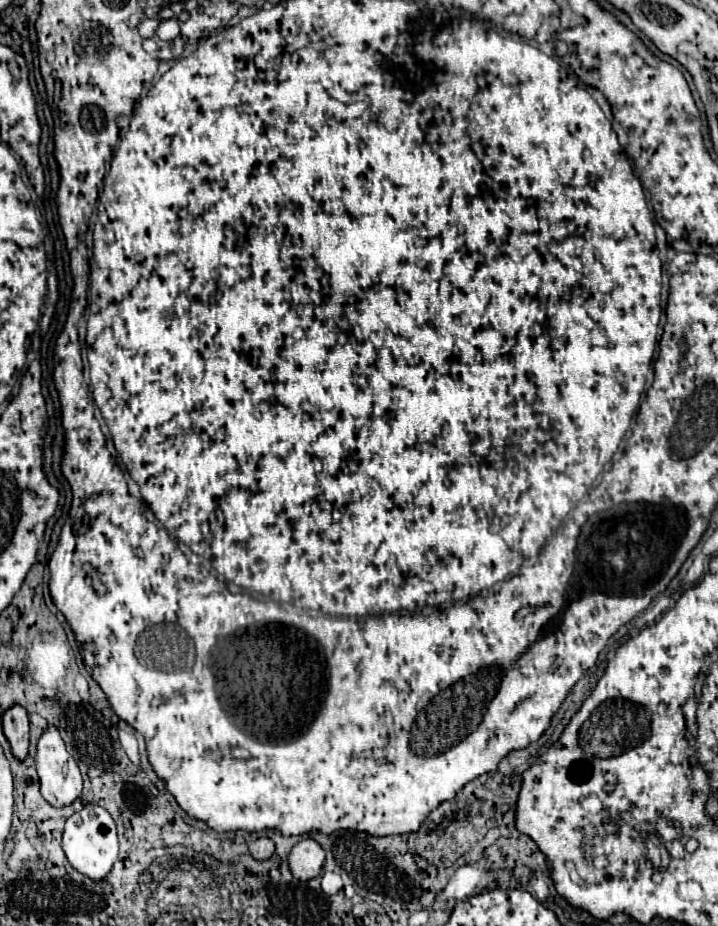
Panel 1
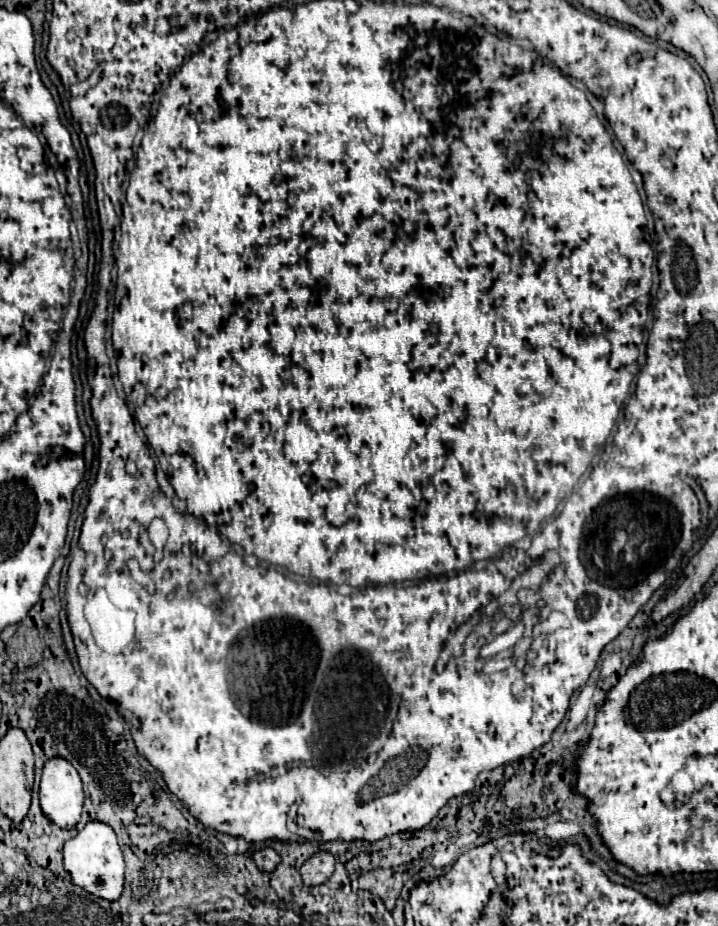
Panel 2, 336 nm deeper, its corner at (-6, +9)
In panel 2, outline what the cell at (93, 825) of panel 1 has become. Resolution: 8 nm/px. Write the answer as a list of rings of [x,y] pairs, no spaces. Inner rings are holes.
[[[100,820],[88,822],[74,838],[70,838],[64,844],[64,868],[66,868],[66,872],[70,872],[72,882],[76,886],[84,888],[86,892],[90,892],[98,898],[114,902],[122,894],[122,884],[124,884],[122,850],[118,846],[114,830]]]

